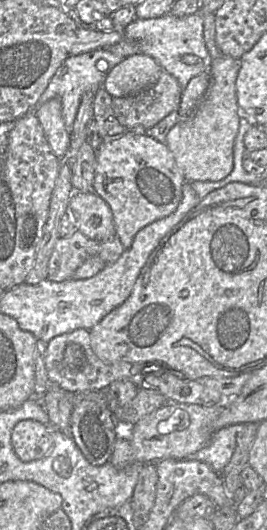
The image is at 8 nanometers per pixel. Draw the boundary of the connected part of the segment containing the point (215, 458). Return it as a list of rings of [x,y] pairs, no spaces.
[[[234,424],[215,431],[206,447],[185,459],[204,462],[215,472],[221,474],[234,454],[237,446],[237,435],[244,428],[245,424]]]

